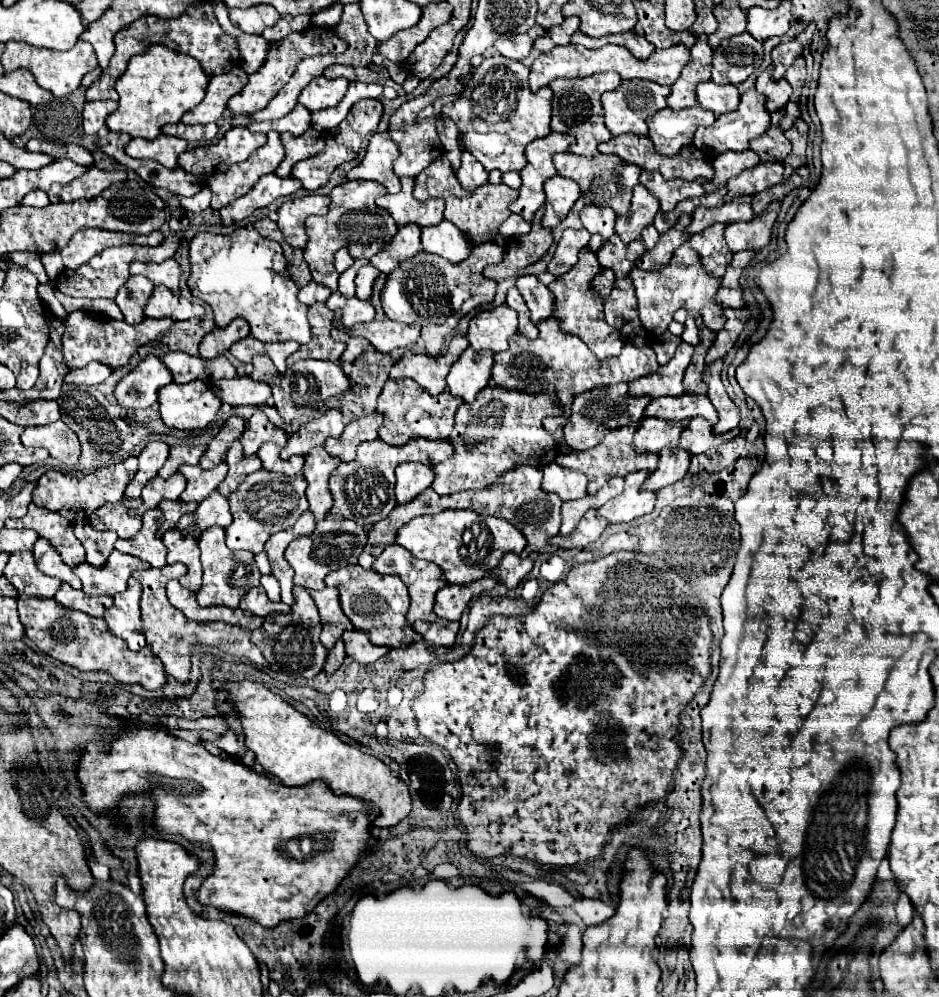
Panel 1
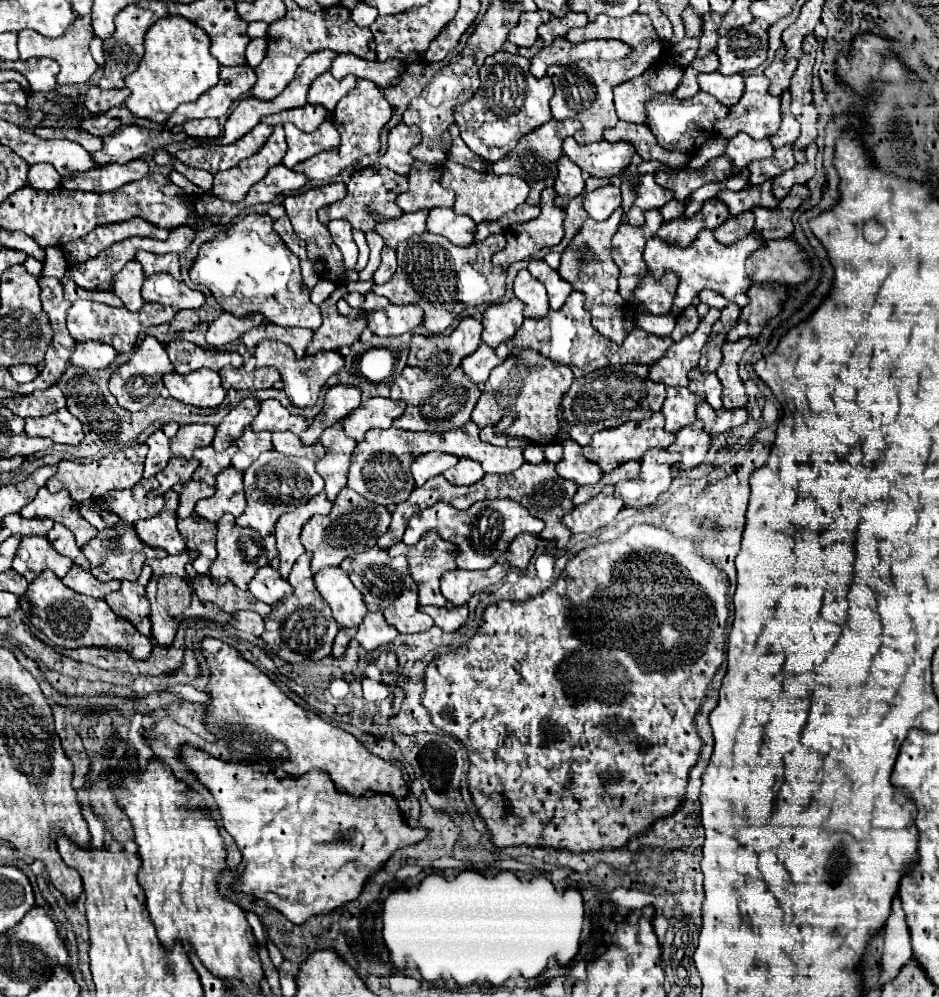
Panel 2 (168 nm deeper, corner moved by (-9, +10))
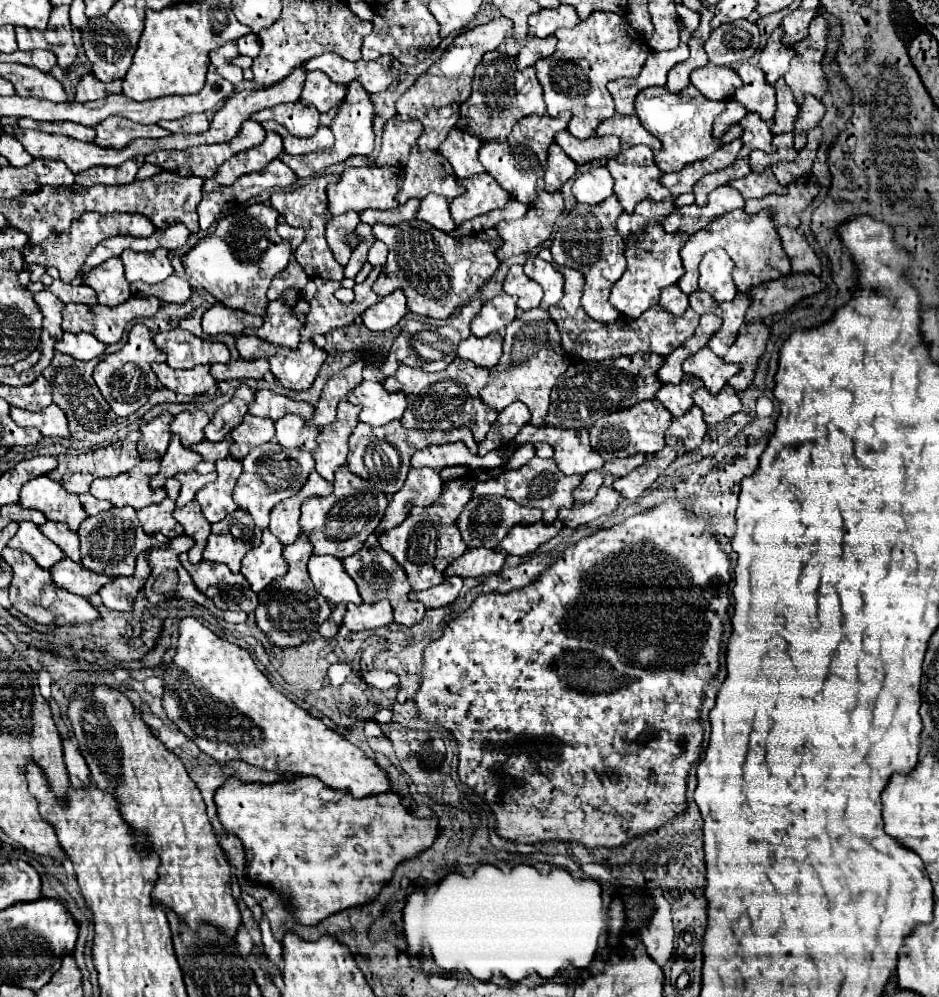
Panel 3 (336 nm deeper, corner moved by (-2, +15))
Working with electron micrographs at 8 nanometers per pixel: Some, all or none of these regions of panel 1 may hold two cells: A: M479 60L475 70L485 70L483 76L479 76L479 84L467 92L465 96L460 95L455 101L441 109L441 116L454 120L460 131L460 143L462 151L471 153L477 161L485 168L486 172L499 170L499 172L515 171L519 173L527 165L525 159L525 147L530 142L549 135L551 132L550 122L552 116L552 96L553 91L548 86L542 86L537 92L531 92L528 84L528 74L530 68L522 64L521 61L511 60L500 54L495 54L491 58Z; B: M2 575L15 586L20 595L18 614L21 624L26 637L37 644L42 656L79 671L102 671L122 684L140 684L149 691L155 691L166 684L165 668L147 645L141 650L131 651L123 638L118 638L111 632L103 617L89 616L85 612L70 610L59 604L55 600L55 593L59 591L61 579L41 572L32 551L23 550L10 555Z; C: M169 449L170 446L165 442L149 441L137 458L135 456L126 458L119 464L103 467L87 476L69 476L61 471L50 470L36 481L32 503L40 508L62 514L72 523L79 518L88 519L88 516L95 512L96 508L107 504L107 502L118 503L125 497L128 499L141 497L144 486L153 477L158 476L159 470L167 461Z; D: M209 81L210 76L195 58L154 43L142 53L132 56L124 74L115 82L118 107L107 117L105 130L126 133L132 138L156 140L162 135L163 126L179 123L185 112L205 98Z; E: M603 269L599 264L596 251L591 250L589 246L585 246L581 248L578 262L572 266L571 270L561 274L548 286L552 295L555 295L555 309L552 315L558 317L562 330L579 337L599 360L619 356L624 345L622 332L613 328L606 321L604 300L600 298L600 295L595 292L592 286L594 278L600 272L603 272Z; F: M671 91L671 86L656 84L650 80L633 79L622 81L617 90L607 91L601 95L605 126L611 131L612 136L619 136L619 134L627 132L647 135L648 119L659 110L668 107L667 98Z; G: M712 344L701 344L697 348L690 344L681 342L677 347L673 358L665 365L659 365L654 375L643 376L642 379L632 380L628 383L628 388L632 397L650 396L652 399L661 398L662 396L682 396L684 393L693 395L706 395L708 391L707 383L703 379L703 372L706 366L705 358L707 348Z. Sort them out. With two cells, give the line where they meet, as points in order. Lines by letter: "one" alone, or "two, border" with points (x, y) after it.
A: one
B: two, border (20, 595), (37, 595), (54, 597)
C: two, border (137, 457), (137, 469), (124, 490), (125, 496)
D: one
E: one
F: one
G: two, border (694, 347), (690, 362), (682, 378), (682, 386), (685, 392)

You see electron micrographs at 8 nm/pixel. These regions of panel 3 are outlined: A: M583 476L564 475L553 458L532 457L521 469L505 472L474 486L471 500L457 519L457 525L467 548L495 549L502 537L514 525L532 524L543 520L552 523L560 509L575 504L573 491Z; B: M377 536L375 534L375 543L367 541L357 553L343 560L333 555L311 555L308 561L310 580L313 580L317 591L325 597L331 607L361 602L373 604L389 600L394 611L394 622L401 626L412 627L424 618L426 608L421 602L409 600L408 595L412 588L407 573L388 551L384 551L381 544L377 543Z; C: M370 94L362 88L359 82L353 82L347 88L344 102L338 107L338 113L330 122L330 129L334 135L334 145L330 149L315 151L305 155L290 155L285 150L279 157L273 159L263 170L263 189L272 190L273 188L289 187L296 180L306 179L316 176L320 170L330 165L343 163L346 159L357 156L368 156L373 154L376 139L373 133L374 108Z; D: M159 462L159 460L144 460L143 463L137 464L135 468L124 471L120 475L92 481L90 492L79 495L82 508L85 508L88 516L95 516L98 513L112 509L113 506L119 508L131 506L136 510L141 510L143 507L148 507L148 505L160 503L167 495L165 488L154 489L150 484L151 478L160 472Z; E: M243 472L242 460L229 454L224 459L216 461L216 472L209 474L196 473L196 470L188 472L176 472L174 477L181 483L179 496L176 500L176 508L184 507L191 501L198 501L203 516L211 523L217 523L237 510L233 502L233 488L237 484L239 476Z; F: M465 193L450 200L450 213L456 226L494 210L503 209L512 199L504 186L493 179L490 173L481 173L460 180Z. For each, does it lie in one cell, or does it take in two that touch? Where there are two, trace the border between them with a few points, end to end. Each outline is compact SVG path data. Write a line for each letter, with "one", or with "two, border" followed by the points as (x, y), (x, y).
A: two, border (472, 498), (479, 495), (506, 496), (523, 505), (538, 508), (542, 519)
B: two, border (342, 560), (341, 563), (345, 571), (355, 582), (362, 601)
C: two, border (278, 157), (288, 168), (298, 179)
D: two, border (90, 491), (97, 498), (108, 500), (113, 505)
E: two, border (216, 471), (216, 478), (205, 484), (196, 493), (196, 499)
F: one

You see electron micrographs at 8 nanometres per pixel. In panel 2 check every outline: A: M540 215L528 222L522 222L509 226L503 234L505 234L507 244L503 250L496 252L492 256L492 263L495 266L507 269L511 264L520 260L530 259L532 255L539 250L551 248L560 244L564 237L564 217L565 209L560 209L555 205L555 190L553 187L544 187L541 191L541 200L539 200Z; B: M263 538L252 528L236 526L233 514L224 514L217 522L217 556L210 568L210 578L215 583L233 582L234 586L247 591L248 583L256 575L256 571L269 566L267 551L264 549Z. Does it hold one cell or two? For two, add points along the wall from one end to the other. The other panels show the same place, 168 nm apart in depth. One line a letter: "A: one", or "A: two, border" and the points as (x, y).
A: one
B: one

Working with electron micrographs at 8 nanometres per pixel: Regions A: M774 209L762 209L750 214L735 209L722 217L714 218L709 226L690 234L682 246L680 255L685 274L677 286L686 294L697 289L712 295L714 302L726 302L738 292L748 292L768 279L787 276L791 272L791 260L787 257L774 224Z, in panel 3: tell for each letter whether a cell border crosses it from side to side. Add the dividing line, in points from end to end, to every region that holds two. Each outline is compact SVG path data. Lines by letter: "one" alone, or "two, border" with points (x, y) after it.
A: two, border (699, 288), (700, 260), (712, 248), (720, 247), (733, 263), (731, 278), (738, 291)

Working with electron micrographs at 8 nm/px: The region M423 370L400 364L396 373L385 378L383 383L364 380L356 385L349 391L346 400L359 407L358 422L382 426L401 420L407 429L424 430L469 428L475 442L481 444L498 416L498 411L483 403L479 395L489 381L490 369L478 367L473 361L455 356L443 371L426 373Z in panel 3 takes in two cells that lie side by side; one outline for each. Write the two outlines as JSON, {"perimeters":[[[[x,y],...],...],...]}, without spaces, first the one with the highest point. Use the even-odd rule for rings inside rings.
{"perimeters":[[[[455,356],[443,371],[426,373],[423,370],[400,364],[396,373],[385,378],[382,383],[387,392],[405,393],[407,407],[400,417],[403,426],[407,429],[442,429],[443,431],[469,428],[474,434],[475,442],[481,444],[498,416],[498,411],[483,403],[479,395],[482,387],[489,381],[490,369],[478,367],[473,361]]],[[[367,380],[349,391],[346,400],[359,407],[358,422],[373,426],[400,420],[407,407],[405,393],[387,392],[381,382]]]]}

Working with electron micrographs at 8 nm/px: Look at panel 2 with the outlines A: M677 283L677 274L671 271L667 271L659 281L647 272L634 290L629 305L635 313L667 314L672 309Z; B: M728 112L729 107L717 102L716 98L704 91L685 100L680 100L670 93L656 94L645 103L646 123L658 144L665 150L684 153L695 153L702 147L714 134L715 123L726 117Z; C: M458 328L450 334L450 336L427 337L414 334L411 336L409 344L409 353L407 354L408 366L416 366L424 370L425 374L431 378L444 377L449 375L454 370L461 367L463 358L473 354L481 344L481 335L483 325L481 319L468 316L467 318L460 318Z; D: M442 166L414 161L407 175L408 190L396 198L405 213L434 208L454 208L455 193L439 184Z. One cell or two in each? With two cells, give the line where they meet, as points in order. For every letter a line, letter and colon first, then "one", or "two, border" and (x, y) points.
A: one
B: one
C: one
D: one

